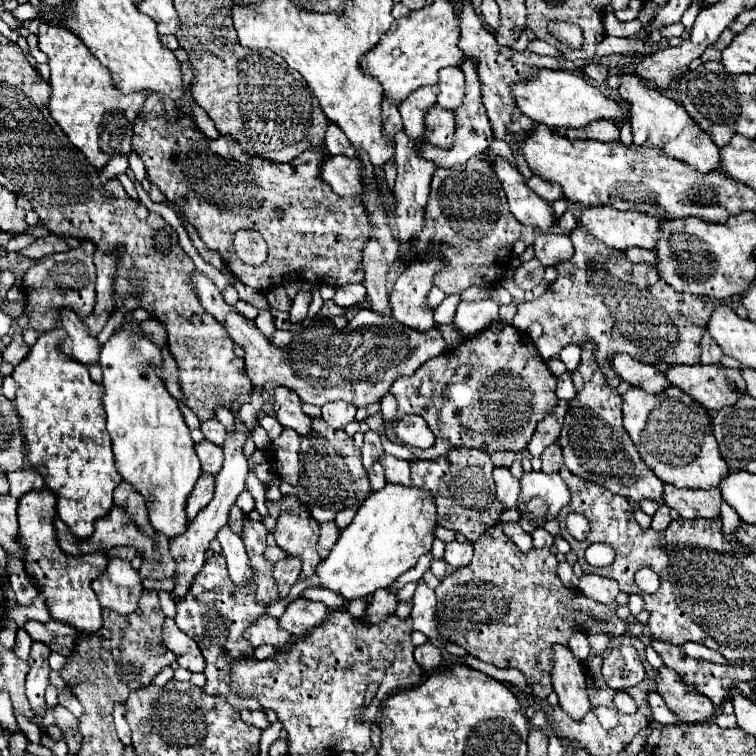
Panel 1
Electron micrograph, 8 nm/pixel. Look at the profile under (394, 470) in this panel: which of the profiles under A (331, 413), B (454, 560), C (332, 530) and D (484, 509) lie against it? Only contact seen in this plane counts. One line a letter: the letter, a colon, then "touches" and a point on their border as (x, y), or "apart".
A: apart
B: apart
C: apart
D: touches (410, 472)

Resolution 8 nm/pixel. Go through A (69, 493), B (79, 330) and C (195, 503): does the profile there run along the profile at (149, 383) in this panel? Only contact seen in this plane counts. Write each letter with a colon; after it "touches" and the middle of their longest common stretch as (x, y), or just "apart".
A: touches (109, 433)
B: touches (98, 354)
C: touches (188, 496)

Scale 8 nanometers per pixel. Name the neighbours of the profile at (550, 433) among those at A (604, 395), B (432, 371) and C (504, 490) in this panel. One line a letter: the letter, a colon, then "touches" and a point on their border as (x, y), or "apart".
A: touches (562, 423)
B: touches (537, 425)
C: apart

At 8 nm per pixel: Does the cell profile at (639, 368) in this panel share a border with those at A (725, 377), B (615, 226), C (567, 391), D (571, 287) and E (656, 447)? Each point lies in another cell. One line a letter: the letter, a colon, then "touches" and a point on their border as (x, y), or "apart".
A: touches (667, 378)
B: apart
C: apart
D: touches (633, 358)
E: touches (649, 392)

